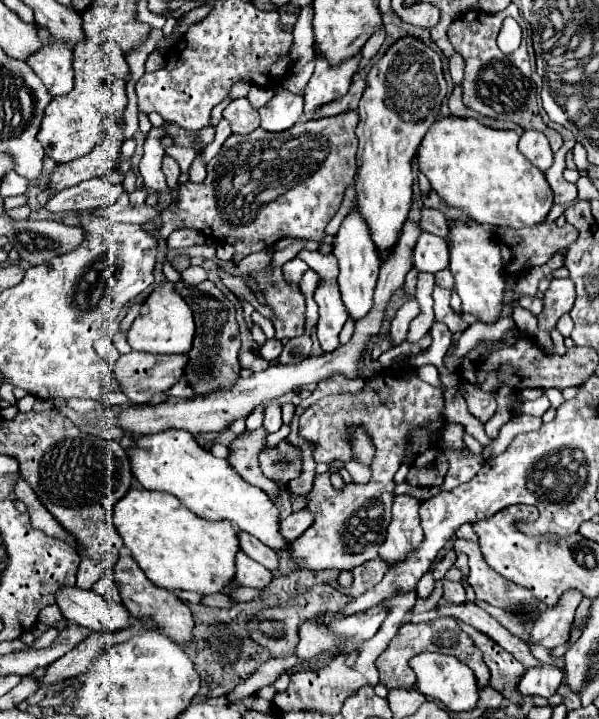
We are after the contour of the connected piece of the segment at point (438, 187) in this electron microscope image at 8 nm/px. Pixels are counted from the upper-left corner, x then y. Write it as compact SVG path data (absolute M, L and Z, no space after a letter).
M440 118L424 136L416 158L440 198L488 226L536 226L546 220L554 196L544 174L516 148L514 130L494 130L474 118Z

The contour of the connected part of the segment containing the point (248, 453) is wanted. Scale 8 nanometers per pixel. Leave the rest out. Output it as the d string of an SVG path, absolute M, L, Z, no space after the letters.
M258 428L258 432L252 432L250 436L240 434L234 442L232 442L232 454L228 458L230 466L252 486L258 486L260 490L264 490L270 498L276 498L281 489L272 484L272 480L268 480L258 466L258 454L266 442L268 432L264 432L264 428Z

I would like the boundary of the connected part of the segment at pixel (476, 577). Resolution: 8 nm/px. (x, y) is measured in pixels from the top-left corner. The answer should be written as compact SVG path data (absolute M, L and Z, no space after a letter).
M454 538L454 550L460 550L460 552L466 552L468 558L470 558L470 576L468 576L468 584L474 588L476 592L476 598L478 600L484 600L492 606L498 606L506 612L512 612L516 616L522 616L524 622L528 626L534 626L534 622L538 620L540 612L542 612L542 604L536 596L532 596L532 592L528 588L522 588L522 586L516 586L514 582L502 578L498 572L494 572L494 568L490 568L482 556L482 550L474 544L474 542L468 542L468 540L458 540Z

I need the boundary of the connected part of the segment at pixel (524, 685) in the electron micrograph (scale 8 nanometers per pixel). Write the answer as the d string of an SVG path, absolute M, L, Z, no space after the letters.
M542 664L540 668L526 670L518 688L524 696L550 698L550 696L556 694L556 690L560 686L560 680L562 680L562 670L558 670L550 664Z

